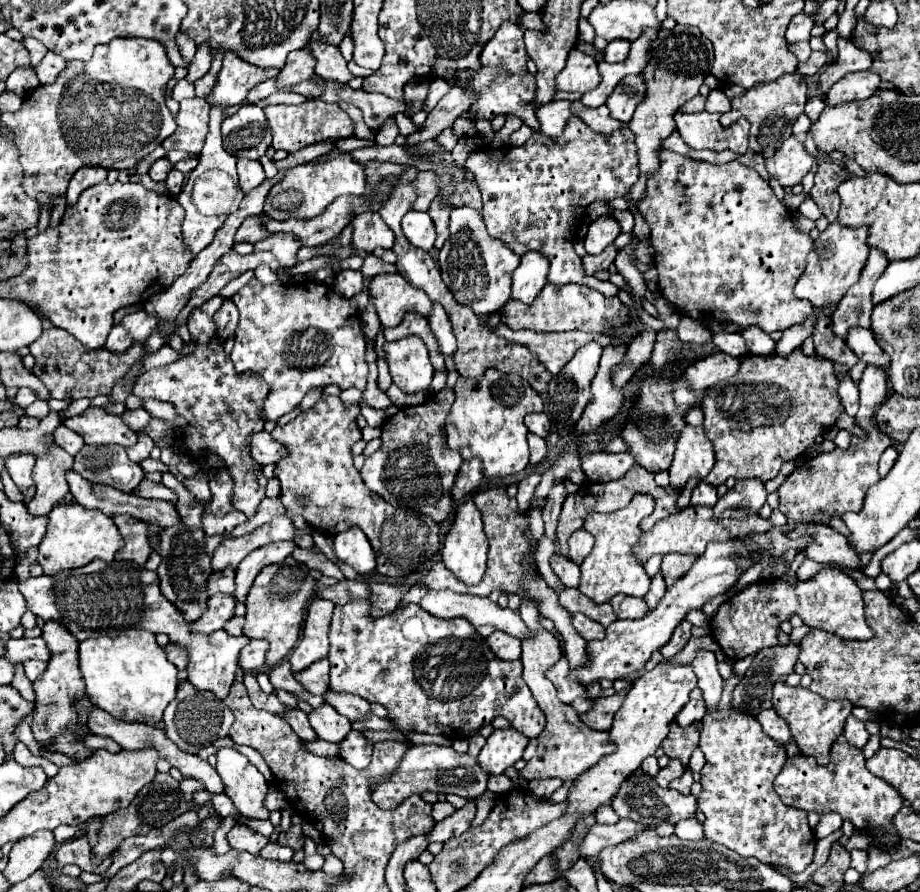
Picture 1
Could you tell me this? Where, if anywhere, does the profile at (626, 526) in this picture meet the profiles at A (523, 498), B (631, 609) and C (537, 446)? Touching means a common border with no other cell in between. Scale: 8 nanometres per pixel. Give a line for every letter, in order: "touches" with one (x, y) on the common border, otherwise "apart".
A: apart
B: touches (625, 595)
C: apart

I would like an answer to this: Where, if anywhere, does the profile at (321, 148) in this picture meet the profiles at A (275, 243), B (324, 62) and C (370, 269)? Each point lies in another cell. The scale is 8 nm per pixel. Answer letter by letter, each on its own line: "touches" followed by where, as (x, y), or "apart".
A: apart
B: apart
C: apart

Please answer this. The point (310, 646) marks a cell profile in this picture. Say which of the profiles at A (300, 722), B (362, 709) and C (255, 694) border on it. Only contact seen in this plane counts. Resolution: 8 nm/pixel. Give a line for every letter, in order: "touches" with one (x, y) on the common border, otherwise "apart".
A: apart
B: apart
C: apart

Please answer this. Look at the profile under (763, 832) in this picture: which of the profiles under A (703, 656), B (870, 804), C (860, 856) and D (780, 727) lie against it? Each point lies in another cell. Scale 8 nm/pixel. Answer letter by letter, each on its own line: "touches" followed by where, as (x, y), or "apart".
A: touches (719, 700)
B: touches (779, 795)
C: apart
D: touches (766, 733)

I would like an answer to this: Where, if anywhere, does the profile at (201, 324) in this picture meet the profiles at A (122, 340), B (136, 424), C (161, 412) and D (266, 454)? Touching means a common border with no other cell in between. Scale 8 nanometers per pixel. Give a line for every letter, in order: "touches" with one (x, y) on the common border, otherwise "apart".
A: apart
B: touches (147, 424)
C: touches (164, 401)
D: touches (249, 448)

